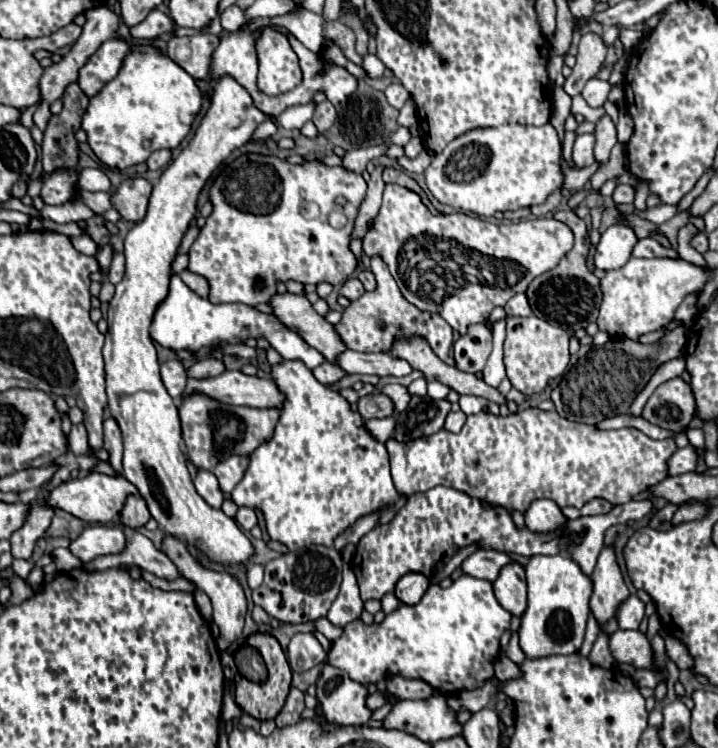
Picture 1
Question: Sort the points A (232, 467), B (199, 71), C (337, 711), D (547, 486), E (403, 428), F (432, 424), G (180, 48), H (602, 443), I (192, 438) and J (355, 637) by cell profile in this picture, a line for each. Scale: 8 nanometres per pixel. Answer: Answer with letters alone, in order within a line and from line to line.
A
B G
C
D H
E F
I
J

